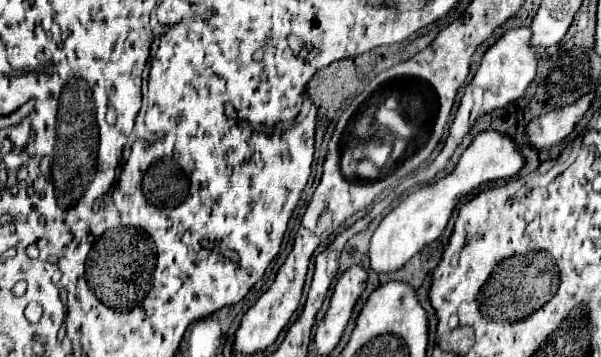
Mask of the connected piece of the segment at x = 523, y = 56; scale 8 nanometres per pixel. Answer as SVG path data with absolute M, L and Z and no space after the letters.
M515 27L515 29L509 29L505 31L487 51L485 55L481 57L479 61L479 67L477 67L477 73L475 77L471 79L471 83L465 87L465 93L461 97L461 103L459 103L459 109L455 113L455 119L451 123L451 129L449 129L449 135L445 139L445 145L441 149L441 153L435 157L435 161L429 165L431 167L431 179L443 171L447 167L447 161L451 159L451 155L455 153L455 149L459 147L459 143L463 141L463 137L469 133L469 129L473 127L473 123L489 113L491 109L497 109L497 107L505 107L507 103L511 101L517 101L519 97L523 97L525 89L529 87L529 83L533 81L535 77L535 69L537 69L537 57L533 53L533 47L529 45L529 39L531 39L531 29L527 27Z

